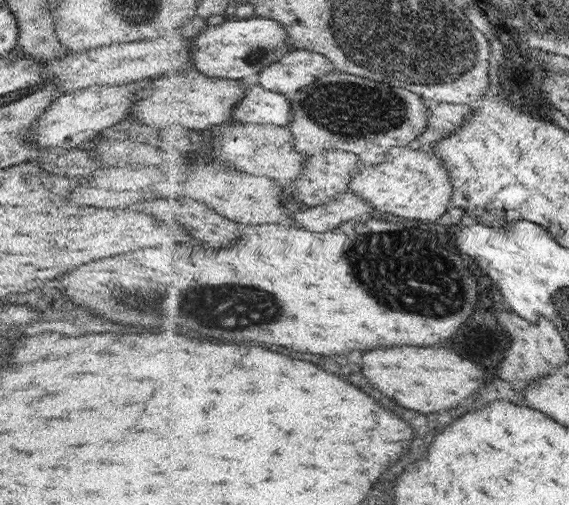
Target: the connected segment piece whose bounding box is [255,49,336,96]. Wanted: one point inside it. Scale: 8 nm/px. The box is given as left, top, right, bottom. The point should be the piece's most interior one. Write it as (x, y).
(299, 69)

